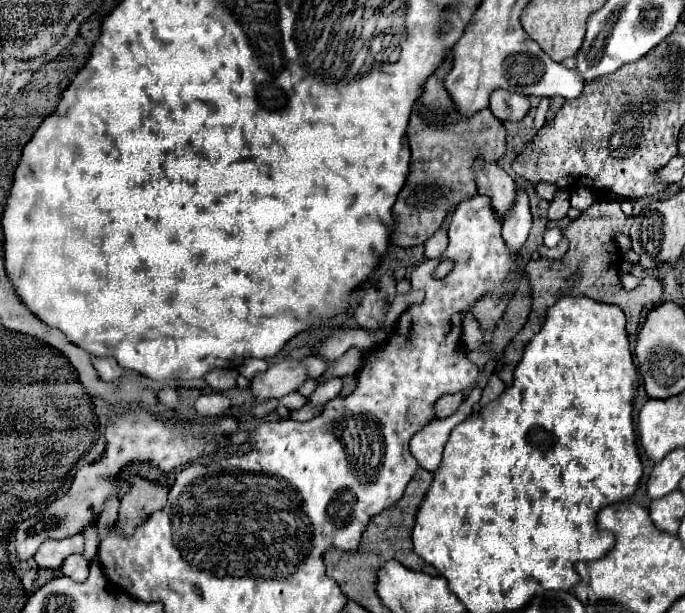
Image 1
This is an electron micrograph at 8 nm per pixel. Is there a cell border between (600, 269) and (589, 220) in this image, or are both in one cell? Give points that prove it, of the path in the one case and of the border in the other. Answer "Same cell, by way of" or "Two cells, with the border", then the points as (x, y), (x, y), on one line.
Same cell, by way of (585, 247)

